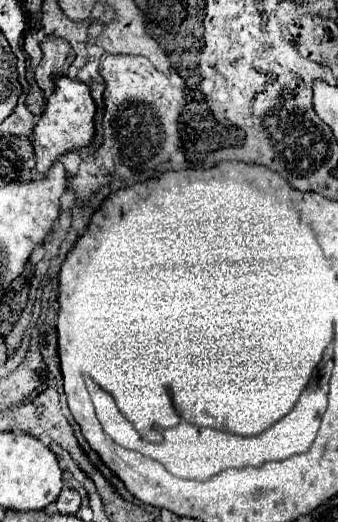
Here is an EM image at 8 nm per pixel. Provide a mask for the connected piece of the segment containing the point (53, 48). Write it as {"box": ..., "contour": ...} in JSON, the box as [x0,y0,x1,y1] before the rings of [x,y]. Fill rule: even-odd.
{"box":[35,39,75,93],"contour":[[[47,39],[47,43],[41,43],[41,49],[43,59],[35,69],[35,81],[45,93],[49,93],[55,87],[55,79],[67,75],[75,59],[75,51],[65,43],[65,39]]]}

